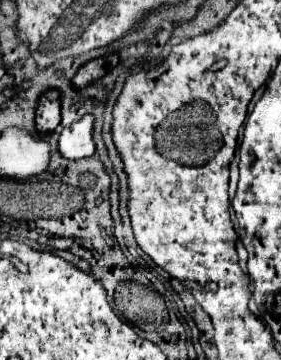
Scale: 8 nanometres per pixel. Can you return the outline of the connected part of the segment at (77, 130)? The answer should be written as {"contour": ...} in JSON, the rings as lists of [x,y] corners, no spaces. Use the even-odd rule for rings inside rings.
{"contour":[[[87,114],[81,120],[77,120],[71,126],[61,130],[59,152],[65,158],[79,160],[79,158],[85,158],[85,156],[93,156],[93,152],[95,152],[93,122],[95,122],[95,118],[91,114]]]}

